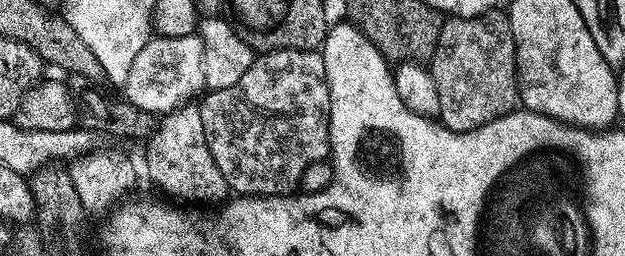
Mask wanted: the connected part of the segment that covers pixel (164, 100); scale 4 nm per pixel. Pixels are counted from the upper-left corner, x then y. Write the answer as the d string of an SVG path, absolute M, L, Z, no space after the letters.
M197 33L188 37L152 37L132 61L132 69L128 69L124 98L140 109L165 115L197 100L205 87L204 45Z

